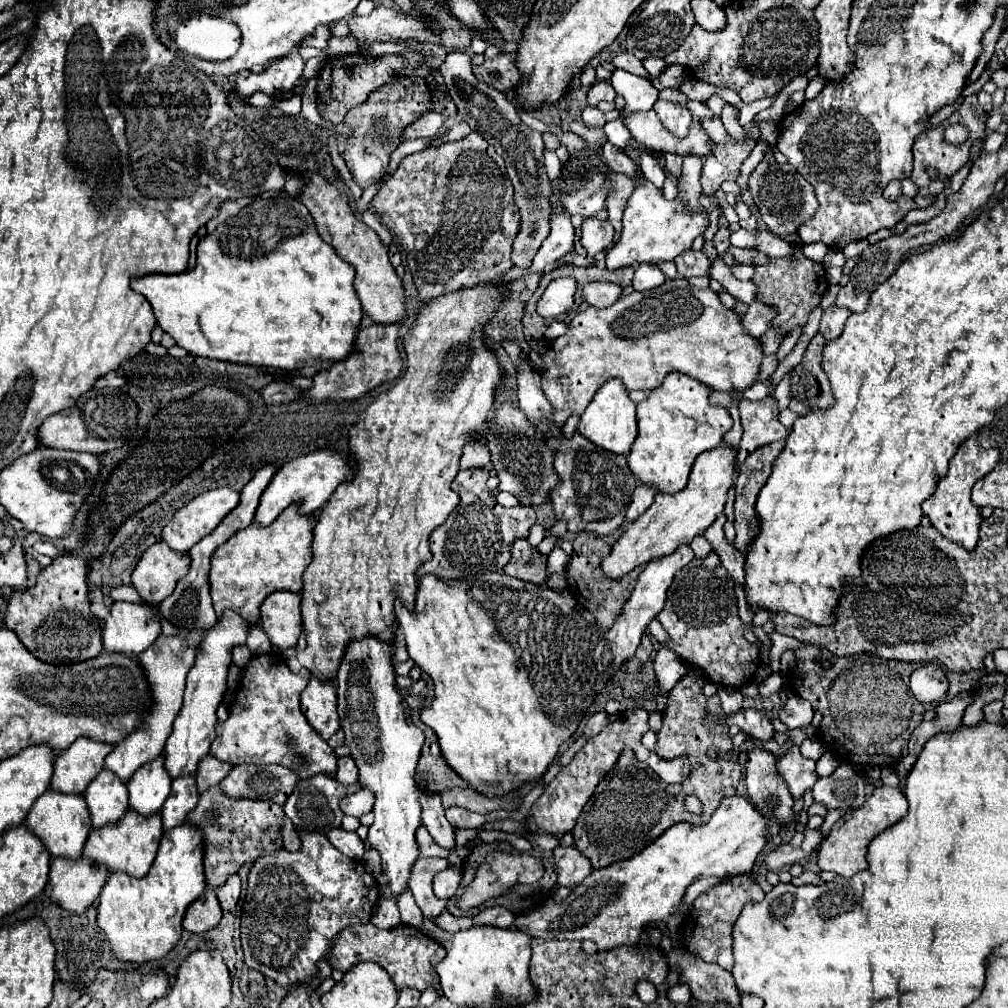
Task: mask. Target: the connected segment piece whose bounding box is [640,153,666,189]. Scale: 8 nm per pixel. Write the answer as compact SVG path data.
M642 153L642 157L640 157L640 165L642 165L642 173L644 173L644 177L646 177L650 183L654 183L658 189L662 189L666 175L664 175L662 167L658 165L658 159L652 157L652 155L648 155L648 153Z

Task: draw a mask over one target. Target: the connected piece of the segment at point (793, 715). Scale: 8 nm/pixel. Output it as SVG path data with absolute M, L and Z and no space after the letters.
M790 697L786 701L786 705L778 711L778 719L788 727L788 729L796 729L796 727L806 727L810 725L814 717L814 709L808 701L804 701L802 697Z

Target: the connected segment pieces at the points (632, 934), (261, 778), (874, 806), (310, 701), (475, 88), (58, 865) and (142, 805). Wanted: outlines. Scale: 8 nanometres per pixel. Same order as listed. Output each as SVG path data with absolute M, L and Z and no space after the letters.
M730 797L728 799L728 807L726 805L720 805L716 811L714 811L714 815L712 815L712 819L706 823L706 825L700 825L700 827L694 827L694 825L690 825L690 823L678 823L678 825L672 825L670 829L666 829L666 833L662 833L662 837L658 837L658 841L654 841L652 845L648 845L642 853L638 853L638 855L634 855L634 857L630 857L630 861L618 861L618 865L608 865L606 869L594 869L576 889L572 889L570 891L570 895L564 899L564 901L554 901L554 899L548 899L542 907L538 907L538 909L532 909L530 913L526 913L526 915L518 915L516 917L516 921L514 921L514 927L516 929L520 929L520 931L524 931L524 933L528 933L530 937L542 937L542 939L592 939L596 945L598 945L598 951L606 951L606 949L614 949L614 947L620 947L620 945L636 945L638 941L640 941L640 935L642 935L642 929L652 921L652 923L664 923L668 929L670 929L670 933L676 933L678 929L680 929L680 925L682 925L682 921L684 921L684 915L682 915L682 909L680 909L680 905L682 905L682 899L684 899L684 893L686 893L686 887L694 881L694 879L700 879L702 875L716 875L716 877L720 877L720 879L728 879L728 877L734 877L734 875L742 875L742 873L750 873L752 871L752 867L754 867L754 861L756 861L756 857L758 857L758 853L764 849L764 845L768 843L768 831L766 831L766 827L768 827L768 823L770 823L770 819L768 817L764 817L750 801L746 801L744 797Z
M236 765L222 779L220 787L230 799L264 799L284 805L298 777L282 765Z
M876 787L864 801L862 807L852 809L840 823L836 823L836 829L828 833L828 837L820 843L818 849L818 867L822 871L834 871L842 877L852 877L858 871L864 871L868 867L866 863L866 851L870 841L888 829L890 825L898 823L908 813L908 801L902 795L898 787Z
M312 677L300 695L300 707L308 723L322 739L330 739L340 729L336 713L336 687L332 681L316 681L316 677Z
M460 51L448 53L438 73L442 75L444 85L448 87L450 97L456 103L456 109L464 117L464 121L472 127L472 131L478 131L500 153L500 157L506 163L506 173L514 185L514 201L520 211L520 231L512 245L512 263L518 267L528 267L536 251L540 249L542 241L550 233L552 189L550 189L546 169L544 169L542 135L520 121L514 103L504 93L492 89L490 85L474 77L470 55L464 55Z
M84 855L74 861L66 857L52 857L52 899L72 913L82 913L90 905L94 905L106 879L106 865L90 865L90 861L86 861Z
M162 757L158 761L150 761L130 777L130 807L140 811L142 815L158 813L170 795L170 777L166 777L166 769L162 769Z

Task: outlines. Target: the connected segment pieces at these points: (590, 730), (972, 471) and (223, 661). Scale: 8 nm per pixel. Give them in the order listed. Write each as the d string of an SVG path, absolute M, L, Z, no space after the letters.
M598 711L598 713L594 713L594 715L588 719L586 729L584 729L586 739L590 739L590 737L598 735L598 733L602 731L602 727L604 727L604 725L608 725L608 723L610 723L610 715L608 715L606 711Z
M970 437L958 449L958 453L950 459L948 475L938 481L936 493L922 503L924 515L928 515L930 523L942 533L942 537L946 537L958 545L964 545L966 551L974 551L974 547L978 543L978 529L982 523L982 519L978 515L978 507L974 507L974 503L970 501L972 485L974 485L974 481L978 481L980 477L990 473L990 469L994 469L994 465L998 461L1000 461L1000 451L996 445L994 447L982 447L976 441L976 437Z
M226 609L222 617L216 621L214 629L204 635L200 643L200 651L196 653L196 661L186 677L186 691L184 691L184 703L174 719L174 729L172 735L166 741L166 769L172 779L180 775L192 775L198 769L198 763L204 755L208 755L208 749L216 737L214 727L218 723L216 719L216 709L222 701L222 695L226 691L226 677L228 677L228 667L232 663L232 649L238 645L246 643L250 625L242 621L234 611Z

